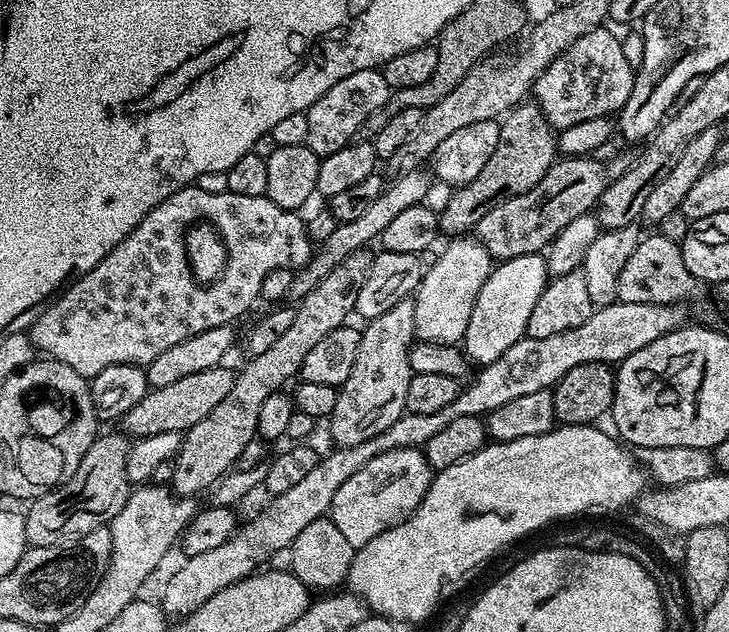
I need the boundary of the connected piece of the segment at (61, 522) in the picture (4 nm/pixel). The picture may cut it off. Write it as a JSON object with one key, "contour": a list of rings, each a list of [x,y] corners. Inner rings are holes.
{"contour":[[[119,431],[97,435],[86,450],[78,470],[65,484],[52,492],[36,497],[23,513],[26,538],[34,548],[45,548],[78,539],[90,530],[111,525],[113,518],[126,506],[130,481],[126,472],[130,440]],[[120,435],[120,436],[119,436]]]}

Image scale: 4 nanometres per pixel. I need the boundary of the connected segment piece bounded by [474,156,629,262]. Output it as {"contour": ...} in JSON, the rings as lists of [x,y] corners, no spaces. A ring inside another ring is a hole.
{"contour":[[[570,156],[557,159],[551,170],[534,186],[534,190],[526,190],[526,194],[518,194],[490,210],[482,222],[474,230],[475,239],[486,246],[493,261],[509,260],[526,254],[540,254],[552,243],[553,238],[574,218],[582,218],[582,214],[592,212],[596,203],[608,185],[625,172],[629,161],[612,160],[603,164],[592,156]]]}

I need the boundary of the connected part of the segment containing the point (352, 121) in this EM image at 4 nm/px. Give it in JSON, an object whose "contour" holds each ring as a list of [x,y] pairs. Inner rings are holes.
{"contour":[[[371,68],[370,70],[358,70],[350,76],[352,84],[350,88],[338,86],[337,84],[326,94],[322,94],[322,102],[314,106],[314,110],[308,110],[308,133],[304,139],[310,150],[321,158],[334,154],[334,150],[342,150],[342,146],[353,143],[358,126],[370,118],[374,110],[378,110],[388,101],[390,89],[383,71]],[[350,96],[356,96],[350,100]]]}

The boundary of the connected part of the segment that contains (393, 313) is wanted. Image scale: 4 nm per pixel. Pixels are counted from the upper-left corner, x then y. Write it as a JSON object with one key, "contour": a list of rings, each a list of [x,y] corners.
{"contour":[[[412,298],[399,300],[386,310],[386,314],[378,314],[378,318],[363,325],[354,370],[350,370],[350,378],[340,385],[334,410],[327,421],[331,443],[335,447],[358,446],[358,442],[366,442],[366,438],[374,438],[374,434],[382,434],[382,430],[394,426],[394,422],[404,415],[414,375],[408,351],[416,340],[415,305]]]}

